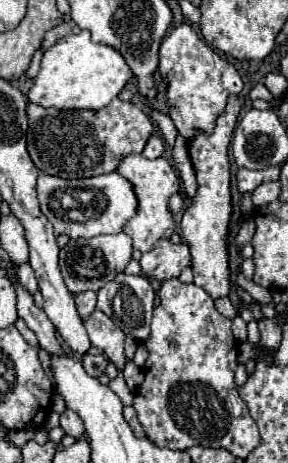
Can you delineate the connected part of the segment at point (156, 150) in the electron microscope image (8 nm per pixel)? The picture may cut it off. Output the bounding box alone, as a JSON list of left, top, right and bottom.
[143,136,165,158]

